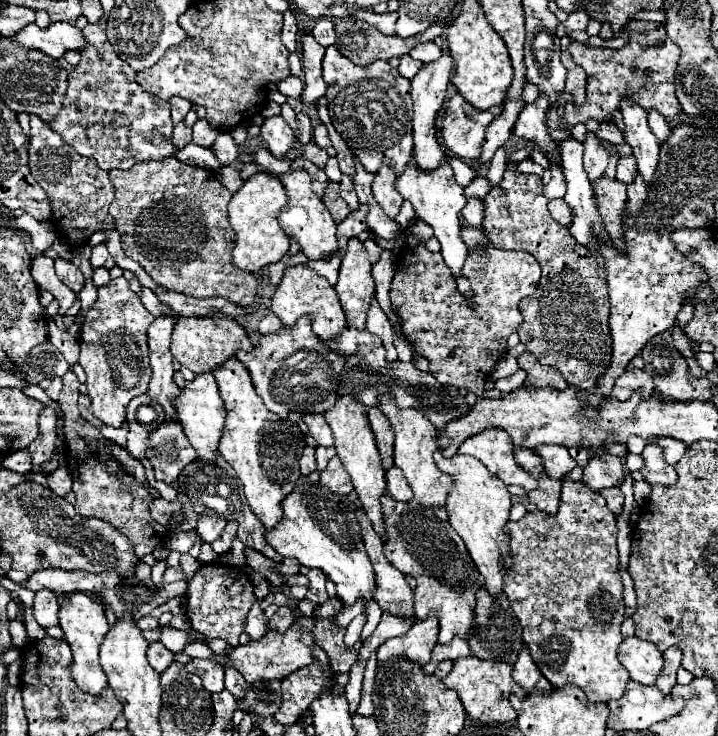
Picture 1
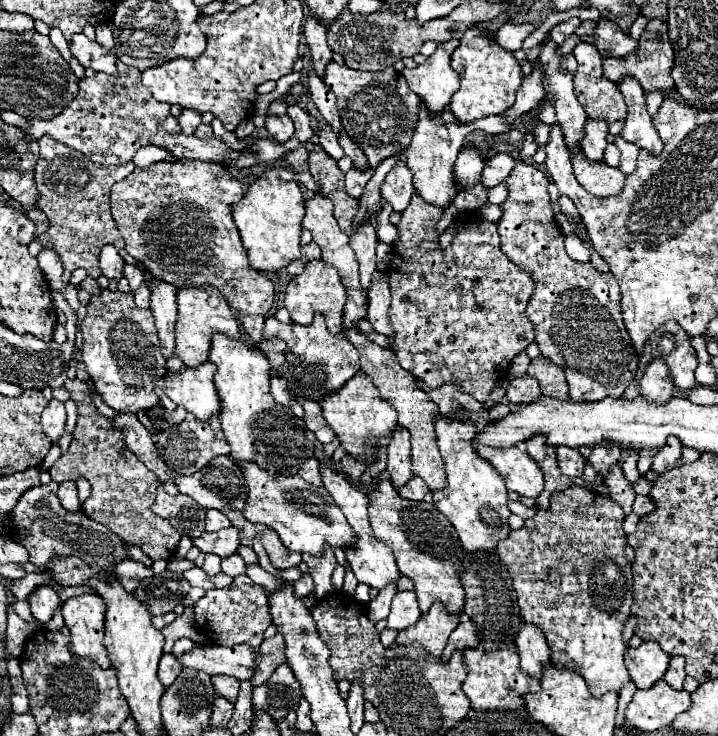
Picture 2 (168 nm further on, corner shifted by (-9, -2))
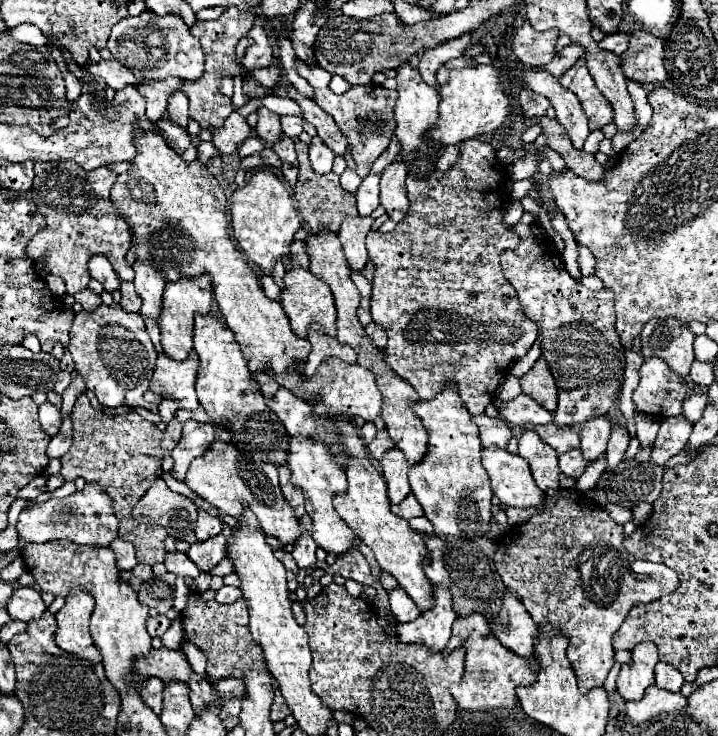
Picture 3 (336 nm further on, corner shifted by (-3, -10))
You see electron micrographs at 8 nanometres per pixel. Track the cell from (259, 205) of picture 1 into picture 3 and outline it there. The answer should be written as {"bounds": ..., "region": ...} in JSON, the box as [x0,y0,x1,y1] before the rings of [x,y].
{"bounds":[232,170,302,274],"region":[[[256,170],[244,188],[238,188],[232,196],[232,230],[240,250],[254,262],[264,274],[272,274],[278,260],[290,254],[294,232],[302,228],[298,210],[288,194],[284,182],[272,170]]]}

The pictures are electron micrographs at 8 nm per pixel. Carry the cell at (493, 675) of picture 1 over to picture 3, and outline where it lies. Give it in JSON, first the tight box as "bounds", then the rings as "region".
{"bounds":[452,634,538,712],"region":[[[470,634],[468,640],[464,642],[464,648],[466,648],[466,670],[460,684],[452,688],[452,696],[458,708],[462,710],[476,712],[476,710],[516,706],[518,704],[516,688],[524,684],[528,678],[535,678],[536,681],[538,663],[535,651],[532,662],[526,662],[524,658],[504,648],[494,636],[478,636],[478,634]]]}

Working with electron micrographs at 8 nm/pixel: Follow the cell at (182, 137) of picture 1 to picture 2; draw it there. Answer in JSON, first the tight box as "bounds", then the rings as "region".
{"bounds":[178,108,200,134],"region":[[[184,108],[182,114],[178,116],[178,122],[180,122],[184,134],[194,134],[196,126],[200,124],[200,112],[196,112],[196,110],[186,110],[186,108]]]}

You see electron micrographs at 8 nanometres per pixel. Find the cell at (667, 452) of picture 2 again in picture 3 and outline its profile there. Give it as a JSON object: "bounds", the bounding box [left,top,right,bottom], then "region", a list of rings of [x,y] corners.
{"bounds":[652,414,692,466],"region":[[[682,414],[674,418],[666,418],[652,446],[652,462],[664,466],[672,456],[680,454],[690,438],[690,432],[692,432],[692,424]]]}

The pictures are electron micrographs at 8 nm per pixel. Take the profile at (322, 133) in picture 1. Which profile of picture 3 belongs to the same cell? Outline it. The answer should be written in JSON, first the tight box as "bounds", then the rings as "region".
{"bounds":[310,136,334,174],"region":[[[314,136],[310,142],[310,164],[316,174],[328,174],[332,170],[334,152],[322,142],[320,136]]]}

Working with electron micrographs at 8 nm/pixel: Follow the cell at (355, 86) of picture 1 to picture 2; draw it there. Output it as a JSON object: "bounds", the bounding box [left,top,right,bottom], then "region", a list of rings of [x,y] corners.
{"bounds":[324,62,420,168],"region":[[[330,62],[324,72],[324,82],[338,98],[344,130],[364,150],[372,168],[376,168],[384,156],[394,156],[408,148],[416,126],[416,106],[420,106],[420,98],[408,88],[408,84],[404,84],[404,76],[400,72],[394,68],[386,68],[382,72],[356,72]]]}

